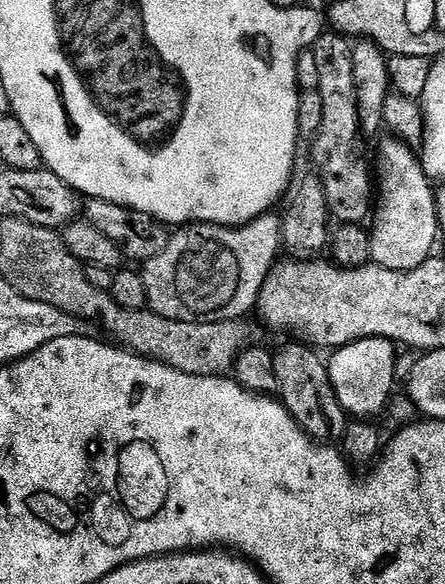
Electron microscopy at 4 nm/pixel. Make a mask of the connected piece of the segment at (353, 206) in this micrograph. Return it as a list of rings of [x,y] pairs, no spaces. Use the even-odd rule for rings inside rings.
[[[333,30],[323,31],[320,38],[316,38],[312,45],[315,56],[316,89],[323,103],[322,125],[312,137],[314,143],[314,168],[322,189],[326,195],[326,206],[331,217],[335,216],[338,224],[362,224],[371,215],[372,205],[376,200],[376,184],[372,179],[372,168],[366,165],[366,160],[358,156],[358,140],[354,131],[359,131],[358,103],[356,102],[356,78],[352,74],[352,50],[354,44],[347,37],[341,36]]]

